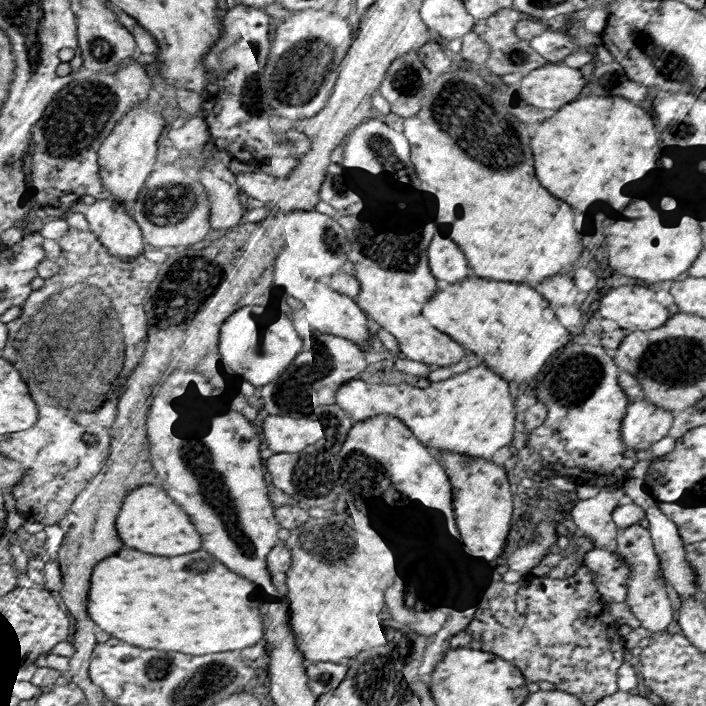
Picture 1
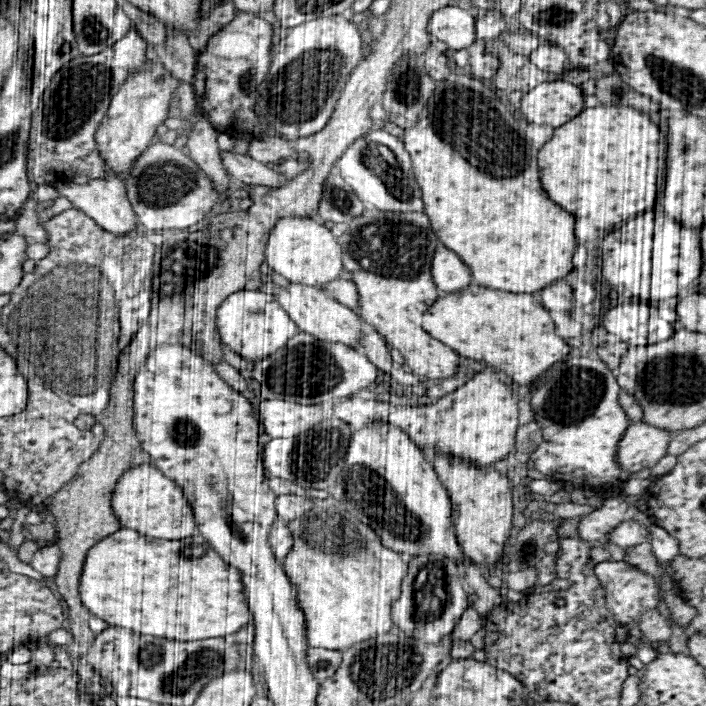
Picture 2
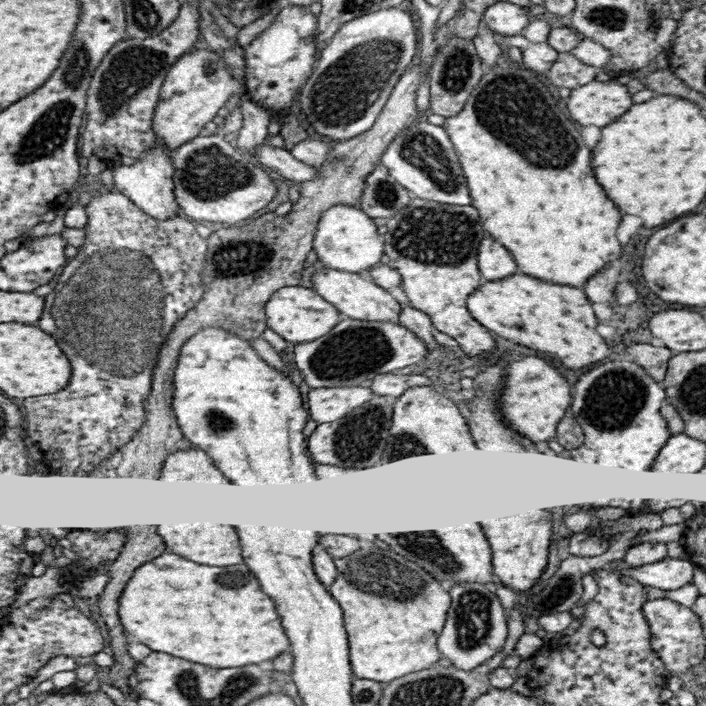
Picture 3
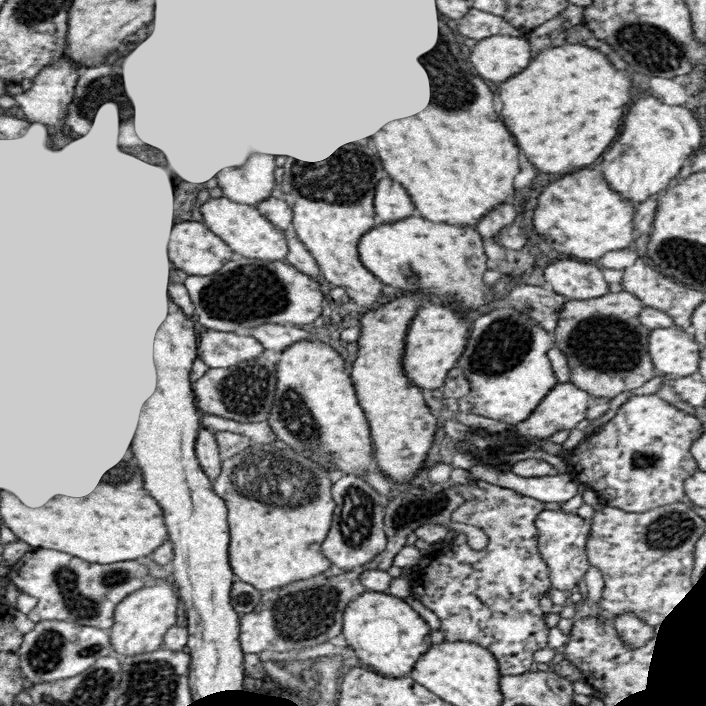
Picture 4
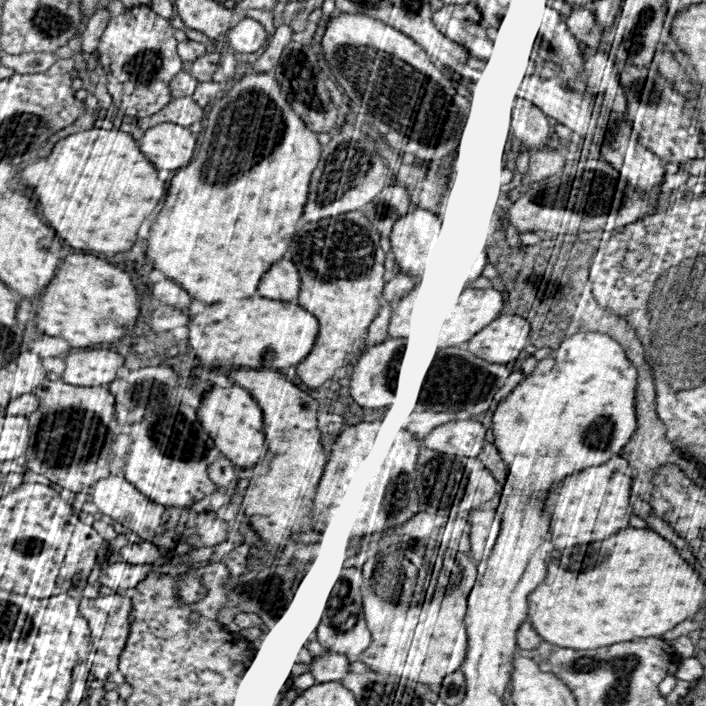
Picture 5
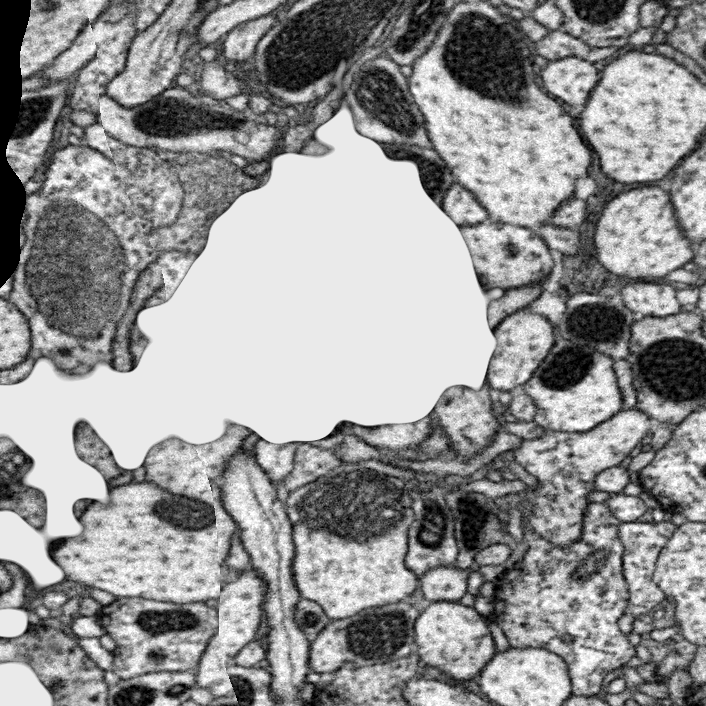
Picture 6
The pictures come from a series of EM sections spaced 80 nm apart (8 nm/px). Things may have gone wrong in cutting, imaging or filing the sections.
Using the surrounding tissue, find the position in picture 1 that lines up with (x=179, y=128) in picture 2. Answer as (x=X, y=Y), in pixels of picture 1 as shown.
(x=183, y=143)

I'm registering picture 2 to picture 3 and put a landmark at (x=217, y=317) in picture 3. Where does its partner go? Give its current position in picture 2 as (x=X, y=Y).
(x=170, y=323)

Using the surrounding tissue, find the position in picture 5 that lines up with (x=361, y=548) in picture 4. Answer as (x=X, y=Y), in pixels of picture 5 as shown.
(x=338, y=642)

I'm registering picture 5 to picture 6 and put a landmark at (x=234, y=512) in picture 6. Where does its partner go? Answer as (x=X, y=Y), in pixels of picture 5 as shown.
(x=530, y=583)

